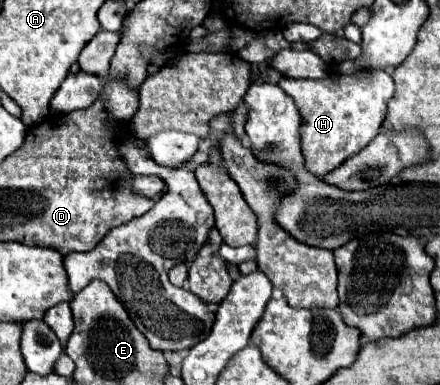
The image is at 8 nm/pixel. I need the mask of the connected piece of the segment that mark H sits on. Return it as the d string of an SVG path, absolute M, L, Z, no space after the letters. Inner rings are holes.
M362 70L354 76L326 76L322 80L282 78L278 86L294 98L300 110L300 140L306 168L320 178L374 140L386 118L386 104L394 94L394 80L384 70Z

